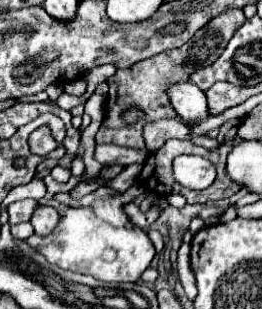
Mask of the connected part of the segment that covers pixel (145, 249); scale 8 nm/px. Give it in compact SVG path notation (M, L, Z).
M133 185L119 197L93 201L89 207L71 207L67 213L63 213L63 219L49 237L31 235L25 239L25 243L39 251L49 263L55 263L63 269L93 275L109 283L133 283L155 257L155 249L147 233L131 225L127 215L121 211L123 203L133 201L141 193L143 187Z

